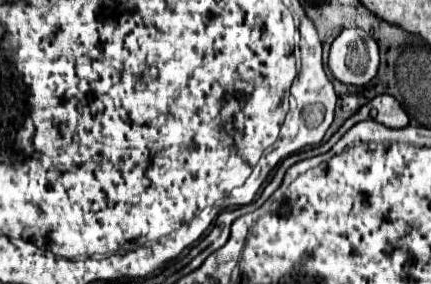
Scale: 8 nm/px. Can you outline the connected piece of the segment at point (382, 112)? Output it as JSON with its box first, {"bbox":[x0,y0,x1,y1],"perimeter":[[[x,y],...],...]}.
{"bbox":[372,95,408,129],"perimeter":[[[378,95],[376,99],[372,99],[372,105],[378,109],[378,117],[376,117],[378,123],[392,129],[400,129],[408,125],[406,111],[400,107],[400,103],[392,95]]]}

